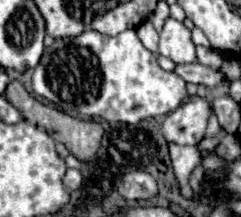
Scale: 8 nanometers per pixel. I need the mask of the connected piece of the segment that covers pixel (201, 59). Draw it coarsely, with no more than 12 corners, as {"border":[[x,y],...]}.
{"border":[[196,47],[199,63],[220,69],[224,61],[216,51]]}

